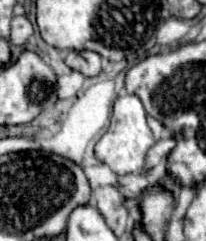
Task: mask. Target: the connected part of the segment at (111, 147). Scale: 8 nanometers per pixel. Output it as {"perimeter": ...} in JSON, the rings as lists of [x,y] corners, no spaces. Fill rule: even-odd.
{"perimeter":[[[120,95],[114,101],[114,113],[112,113],[112,123],[108,131],[102,135],[102,139],[96,143],[96,157],[106,163],[114,173],[126,175],[126,173],[136,173],[144,167],[144,159],[148,149],[154,145],[152,131],[146,123],[146,111],[142,101],[136,95]]]}

